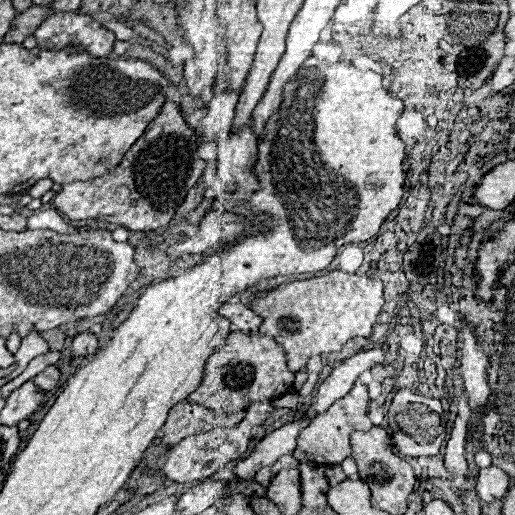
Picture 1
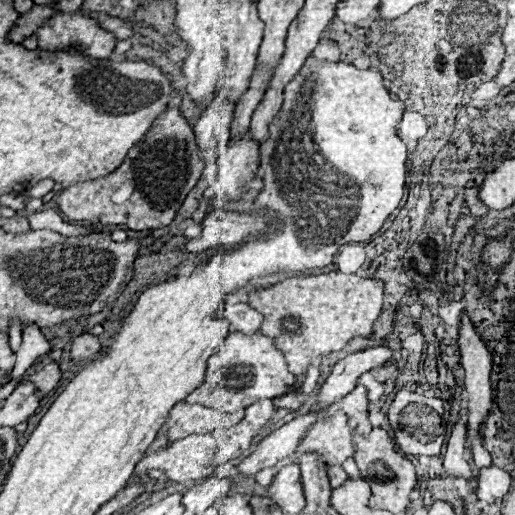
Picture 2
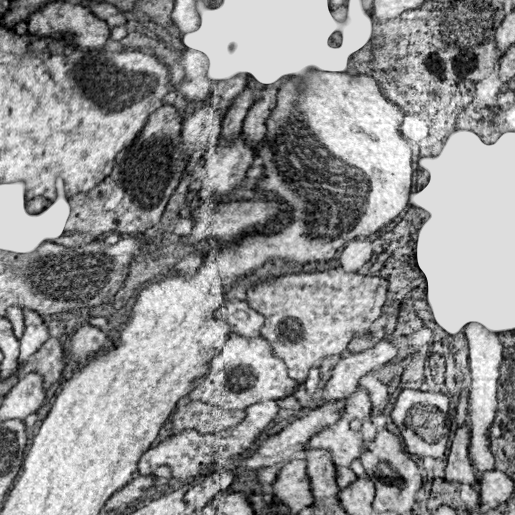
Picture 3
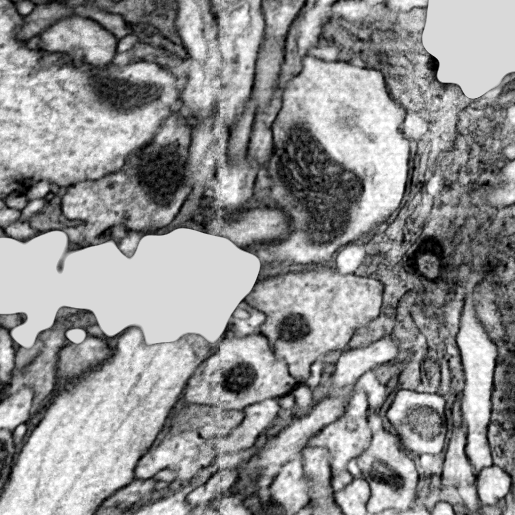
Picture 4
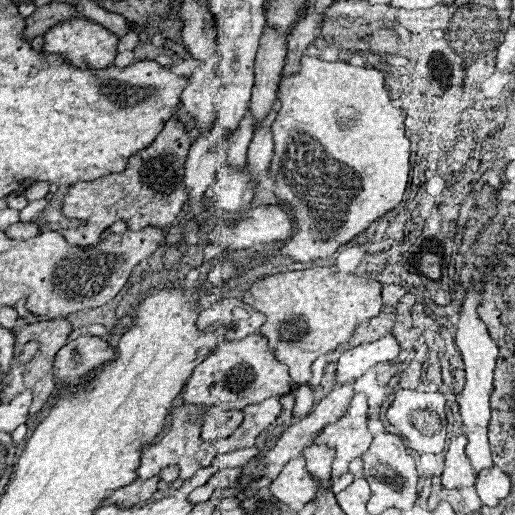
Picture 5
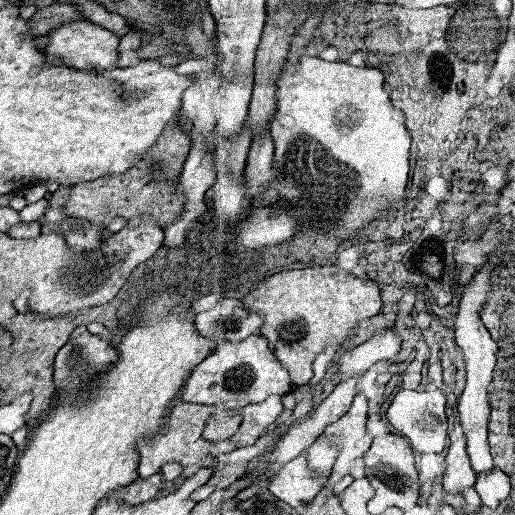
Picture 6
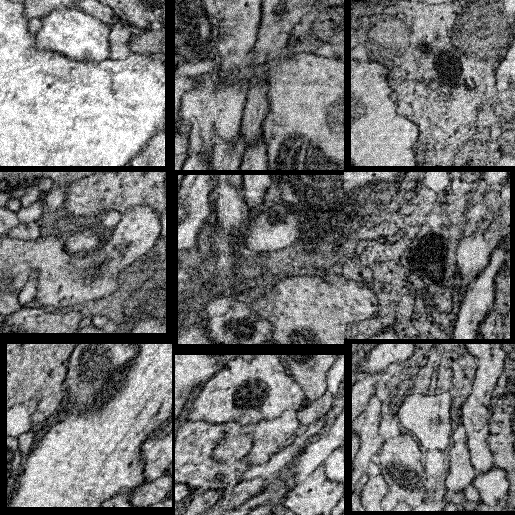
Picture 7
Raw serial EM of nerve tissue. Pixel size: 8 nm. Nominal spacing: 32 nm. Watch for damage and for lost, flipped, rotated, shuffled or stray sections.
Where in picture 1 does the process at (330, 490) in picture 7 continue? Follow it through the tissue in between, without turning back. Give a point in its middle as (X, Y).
(285, 492)

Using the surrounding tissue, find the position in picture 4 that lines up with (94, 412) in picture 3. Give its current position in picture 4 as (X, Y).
(87, 420)

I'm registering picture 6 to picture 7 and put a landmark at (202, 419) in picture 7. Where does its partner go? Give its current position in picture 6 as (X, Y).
(193, 400)

